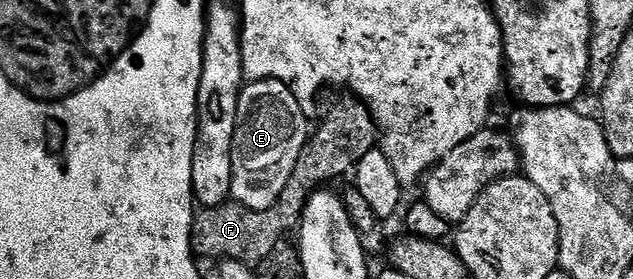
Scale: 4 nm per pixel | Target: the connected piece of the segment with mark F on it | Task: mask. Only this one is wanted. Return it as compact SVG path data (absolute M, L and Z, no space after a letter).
M345 95L329 109L325 122L312 130L305 145L304 156L317 157L317 161L303 159L295 167L283 195L267 211L255 211L245 205L226 203L210 205L196 214L193 223L193 248L202 258L217 257L230 261L259 263L277 248L277 244L286 236L288 229L296 230L305 215L305 204L328 181L341 177L352 170L367 155L367 151L378 148L379 130L366 102Z

